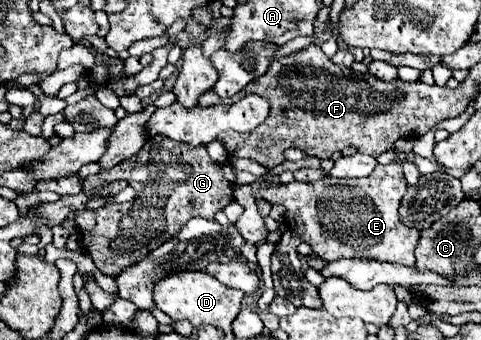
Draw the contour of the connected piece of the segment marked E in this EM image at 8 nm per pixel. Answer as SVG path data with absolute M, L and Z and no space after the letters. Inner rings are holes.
M401 162L377 164L373 174L363 180L351 180L349 184L325 186L319 190L319 182L297 182L281 188L265 188L261 196L271 204L285 206L283 224L295 232L301 242L311 244L313 252L323 260L341 258L369 258L379 262L399 262L415 266L415 244L419 230L409 228L399 218L399 204L405 196L407 182L403 178Z

